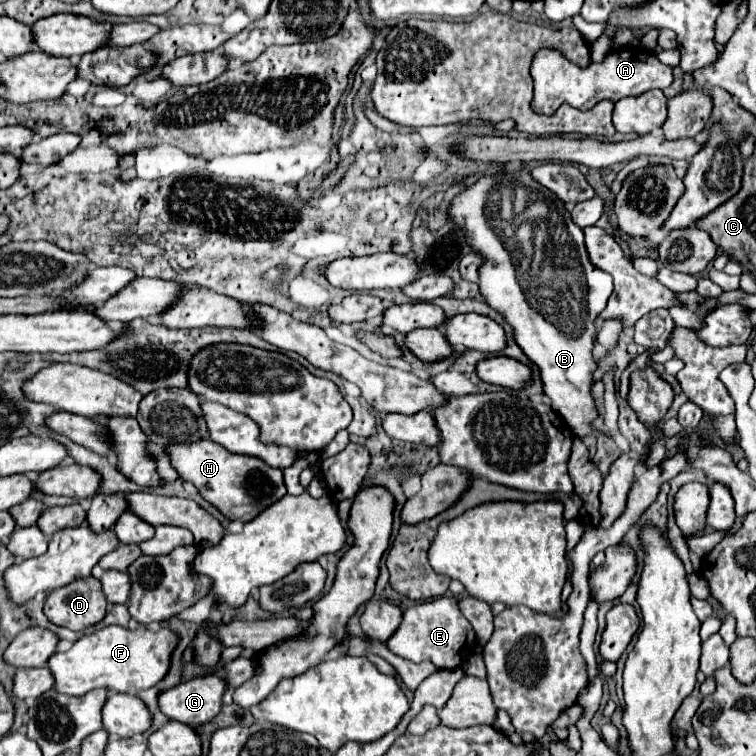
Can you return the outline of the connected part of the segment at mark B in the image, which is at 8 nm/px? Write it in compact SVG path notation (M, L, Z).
M512 162L500 166L496 174L484 174L470 188L456 194L448 204L448 218L464 232L466 244L472 248L472 252L482 256L484 262L478 270L480 294L490 308L504 316L512 328L514 342L538 366L544 394L550 398L552 410L566 420L578 438L596 434L598 430L594 422L600 414L592 396L592 374L598 368L596 360L592 358L592 348L596 342L594 320L606 308L614 286L612 276L604 270L598 270L590 262L582 228L572 222L570 212L554 192L538 184L530 170Z

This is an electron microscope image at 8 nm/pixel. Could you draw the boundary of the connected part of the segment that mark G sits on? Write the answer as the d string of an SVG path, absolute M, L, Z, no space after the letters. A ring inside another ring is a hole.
M206 674L162 692L158 704L170 720L196 728L220 712L224 690L226 686L220 676Z

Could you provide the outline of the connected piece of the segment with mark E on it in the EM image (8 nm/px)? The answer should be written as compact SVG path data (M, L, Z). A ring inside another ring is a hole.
M442 596L408 608L402 616L402 624L390 636L386 646L390 652L410 662L430 660L440 668L452 670L452 664L458 658L458 654L472 648L474 640L476 640L476 634L472 626L468 626L468 620L460 614L460 608L456 606L456 598Z

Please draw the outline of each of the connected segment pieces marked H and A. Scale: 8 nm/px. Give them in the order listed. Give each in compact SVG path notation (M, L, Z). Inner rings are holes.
M196 440L190 444L168 444L164 452L170 464L180 474L182 480L192 482L200 496L218 508L228 520L248 522L256 518L262 510L286 496L286 486L280 468L268 466L262 458L252 458L246 454L232 454L220 444L210 440Z
M616 48L602 62L592 62L588 68L580 68L560 56L556 50L542 50L532 62L534 78L534 102L532 110L538 114L554 114L562 104L578 110L590 110L602 100L618 102L626 96L640 96L654 88L668 88L672 84L672 68L662 64L656 54L644 48Z

